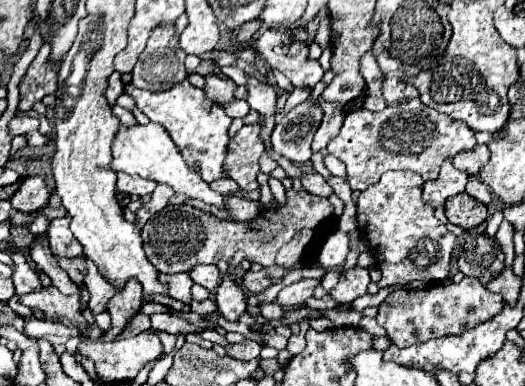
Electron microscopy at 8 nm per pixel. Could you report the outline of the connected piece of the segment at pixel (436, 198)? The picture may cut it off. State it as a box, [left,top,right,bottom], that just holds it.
[422,162,468,208]

